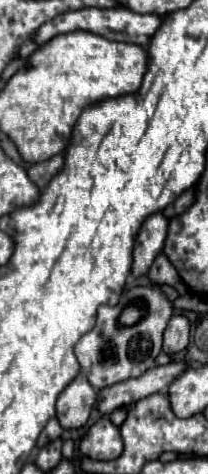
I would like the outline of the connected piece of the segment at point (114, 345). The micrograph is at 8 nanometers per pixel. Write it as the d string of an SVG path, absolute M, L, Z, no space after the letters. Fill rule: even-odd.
M135 287L127 293L123 293L119 305L115 305L115 307L101 305L97 311L95 327L87 335L83 335L81 341L75 345L75 355L79 359L81 373L89 379L89 383L95 389L103 389L107 385L143 375L147 369L151 369L155 365L155 359L161 353L163 331L165 331L171 315L173 315L171 301L155 287ZM127 305L145 307L143 317L133 327L119 327L117 317Z

